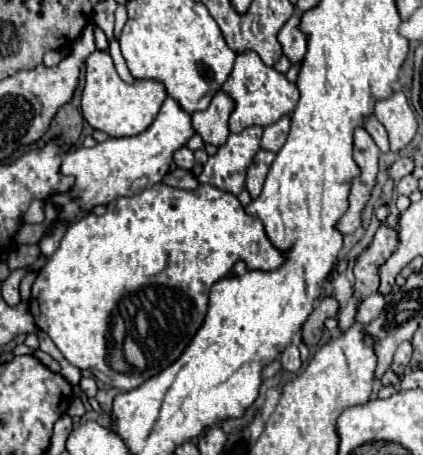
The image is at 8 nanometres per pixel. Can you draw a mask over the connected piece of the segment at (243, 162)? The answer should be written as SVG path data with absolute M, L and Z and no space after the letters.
M250 126L238 134L230 134L228 142L208 158L202 174L198 176L198 182L212 184L232 194L240 194L244 188L246 170L260 150L260 136L260 126Z

